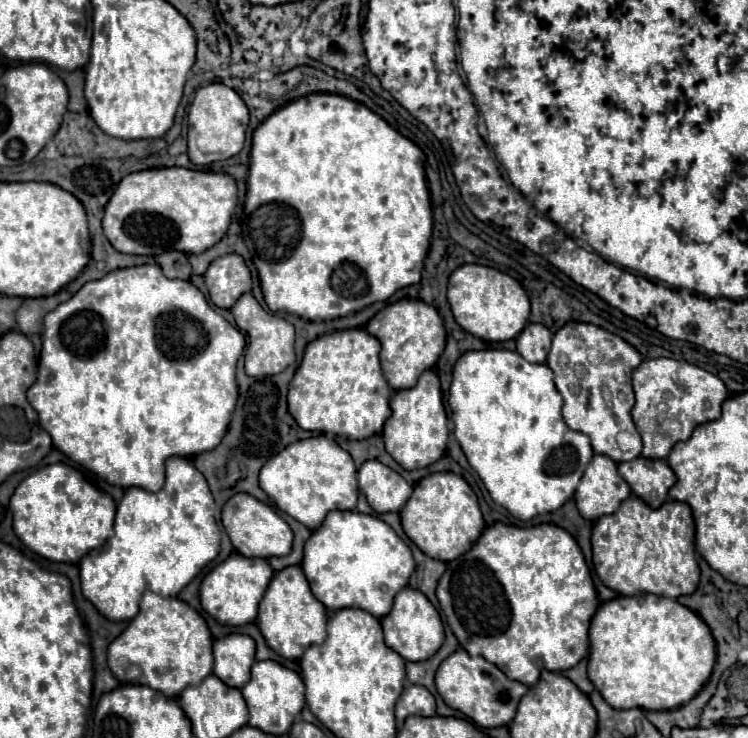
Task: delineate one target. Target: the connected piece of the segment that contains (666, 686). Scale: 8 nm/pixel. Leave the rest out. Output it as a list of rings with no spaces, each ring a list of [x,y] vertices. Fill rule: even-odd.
[[[639,592],[635,596],[617,596],[613,600],[607,600],[599,606],[599,610],[595,612],[595,616],[591,618],[591,628],[589,628],[589,640],[591,640],[591,654],[589,654],[589,680],[595,684],[595,688],[601,692],[601,696],[607,700],[607,704],[611,704],[613,708],[643,708],[643,710],[671,710],[677,708],[681,704],[685,704],[687,700],[691,700],[699,688],[703,688],[703,684],[707,682],[707,678],[713,672],[715,666],[715,638],[711,638],[711,630],[707,628],[707,624],[687,606],[679,604],[673,598],[665,598],[665,596],[657,596],[657,594],[645,594]]]

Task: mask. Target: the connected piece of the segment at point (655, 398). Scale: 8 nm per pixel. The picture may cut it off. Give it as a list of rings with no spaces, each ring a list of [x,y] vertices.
[[[671,358],[643,360],[633,372],[633,388],[637,402],[631,416],[643,438],[643,456],[653,460],[665,460],[673,444],[687,440],[697,424],[717,420],[721,416],[721,404],[729,396],[725,384],[717,376],[689,362]]]

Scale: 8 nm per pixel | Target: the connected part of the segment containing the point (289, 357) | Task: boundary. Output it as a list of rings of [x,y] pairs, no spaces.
[[[251,292],[243,294],[235,306],[231,308],[231,314],[235,316],[235,322],[239,330],[247,336],[247,350],[245,350],[245,372],[249,376],[273,376],[283,372],[289,364],[295,362],[295,328],[291,322],[267,312],[261,308],[261,304],[255,300]]]

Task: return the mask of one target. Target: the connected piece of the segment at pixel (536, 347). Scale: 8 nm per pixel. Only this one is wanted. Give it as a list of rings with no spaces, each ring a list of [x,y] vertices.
[[[527,324],[517,336],[517,352],[527,362],[543,364],[551,348],[551,332],[543,324]]]

